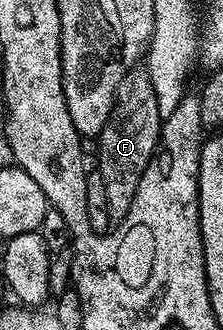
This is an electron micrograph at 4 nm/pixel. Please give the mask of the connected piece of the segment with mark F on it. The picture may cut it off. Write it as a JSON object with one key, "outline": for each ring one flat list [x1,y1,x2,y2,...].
{"outline":[[146,69,129,71,119,85,115,99,115,111,105,128,98,134,99,164,97,170,105,182,108,212,115,220,122,220,129,208,133,208,133,196,137,196,137,184,159,143,164,115,157,108,157,92,153,92,151,77]]}

